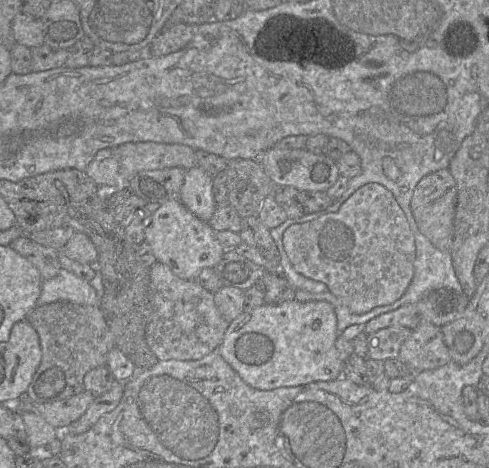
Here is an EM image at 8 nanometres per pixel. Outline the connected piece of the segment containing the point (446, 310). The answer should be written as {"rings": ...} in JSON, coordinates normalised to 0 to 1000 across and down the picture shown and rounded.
{"rings":[[[900,615],[873,626],[857,643],[838,647],[796,665],[763,679],[744,697],[744,712],[751,716],[763,714],[779,703],[804,697],[822,697],[836,703],[849,703],[857,692],[877,688],[896,699],[904,699],[930,682],[939,679],[953,660],[961,635],[949,626],[933,626],[914,615]]]}

